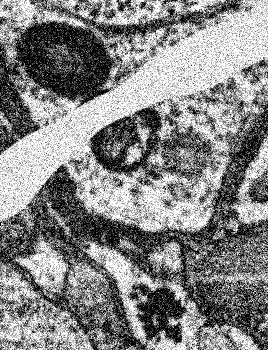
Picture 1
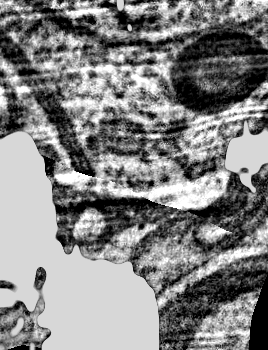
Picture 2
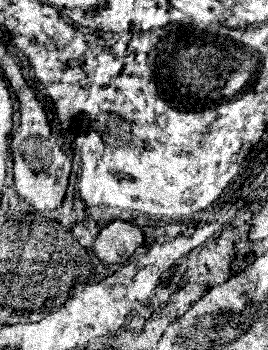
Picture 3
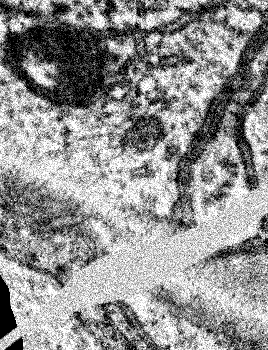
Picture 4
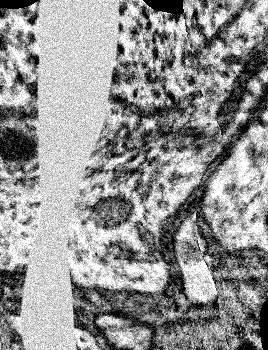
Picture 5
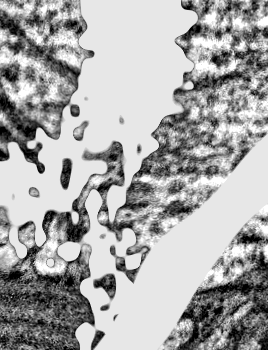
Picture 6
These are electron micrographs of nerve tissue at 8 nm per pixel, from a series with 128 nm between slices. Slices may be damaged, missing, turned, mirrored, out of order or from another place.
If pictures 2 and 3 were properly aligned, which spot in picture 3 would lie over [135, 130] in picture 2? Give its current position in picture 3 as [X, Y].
[115, 114]

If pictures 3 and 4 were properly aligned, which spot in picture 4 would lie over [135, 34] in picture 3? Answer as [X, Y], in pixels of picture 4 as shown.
[126, 33]

